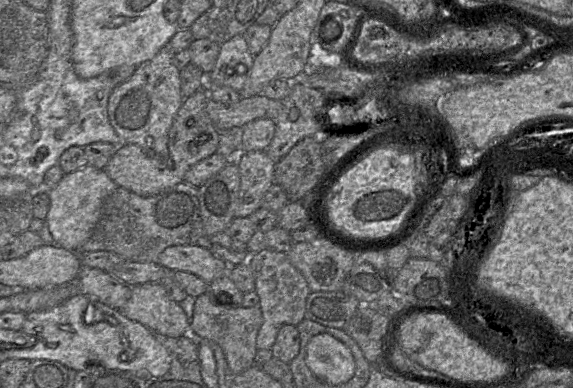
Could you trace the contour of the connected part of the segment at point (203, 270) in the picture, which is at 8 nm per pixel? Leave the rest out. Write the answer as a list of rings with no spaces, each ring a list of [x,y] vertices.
[[[205,244],[176,245],[167,247],[158,257],[158,262],[170,270],[190,272],[210,283],[227,274],[229,265],[215,257]]]

